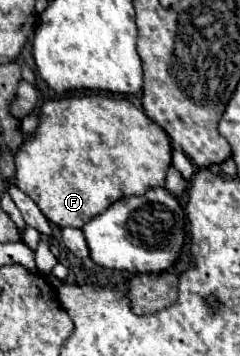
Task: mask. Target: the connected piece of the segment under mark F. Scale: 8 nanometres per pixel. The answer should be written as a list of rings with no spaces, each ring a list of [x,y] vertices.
[[[108,95],[66,97],[46,101],[42,105],[40,125],[34,137],[28,139],[16,153],[16,187],[32,197],[48,221],[58,227],[82,229],[86,221],[104,213],[114,201],[130,195],[142,195],[152,187],[162,187],[170,163],[170,137],[128,99]]]

